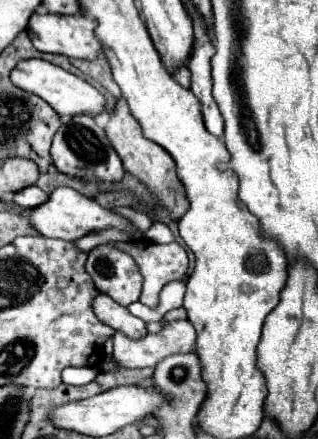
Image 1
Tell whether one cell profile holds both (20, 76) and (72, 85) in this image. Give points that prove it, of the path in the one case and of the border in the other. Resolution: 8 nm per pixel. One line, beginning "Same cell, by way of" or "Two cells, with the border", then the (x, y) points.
Same cell, by way of (39, 75)

